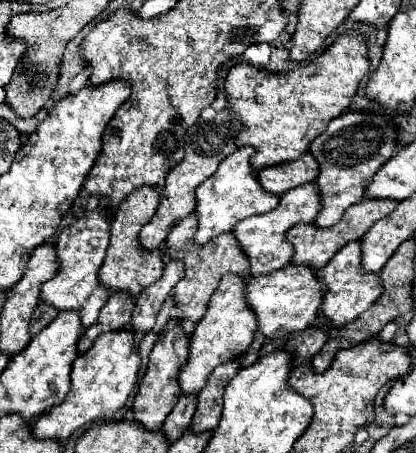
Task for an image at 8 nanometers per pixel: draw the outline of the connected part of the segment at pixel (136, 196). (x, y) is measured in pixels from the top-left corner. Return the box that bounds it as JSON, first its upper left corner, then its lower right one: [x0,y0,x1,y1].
[100,187,164,297]

